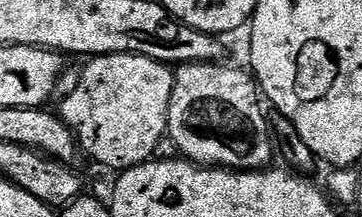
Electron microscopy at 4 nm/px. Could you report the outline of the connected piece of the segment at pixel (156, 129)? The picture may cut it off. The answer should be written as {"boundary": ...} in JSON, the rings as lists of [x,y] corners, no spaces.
{"boundary":[[[111,53],[107,57],[94,56],[86,62],[79,82],[63,97],[57,108],[58,116],[71,128],[80,150],[83,149],[99,165],[122,171],[152,160],[157,143],[167,136],[167,112],[175,86],[175,74],[162,61],[148,57],[134,57],[128,53]]]}

